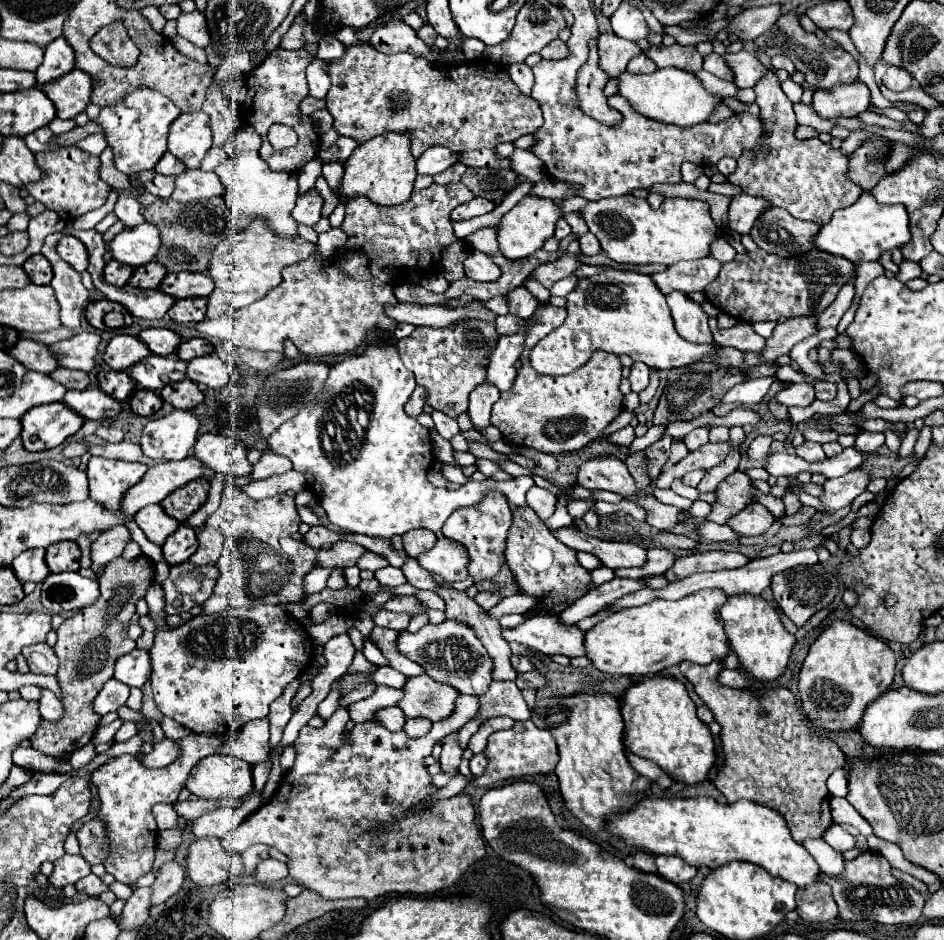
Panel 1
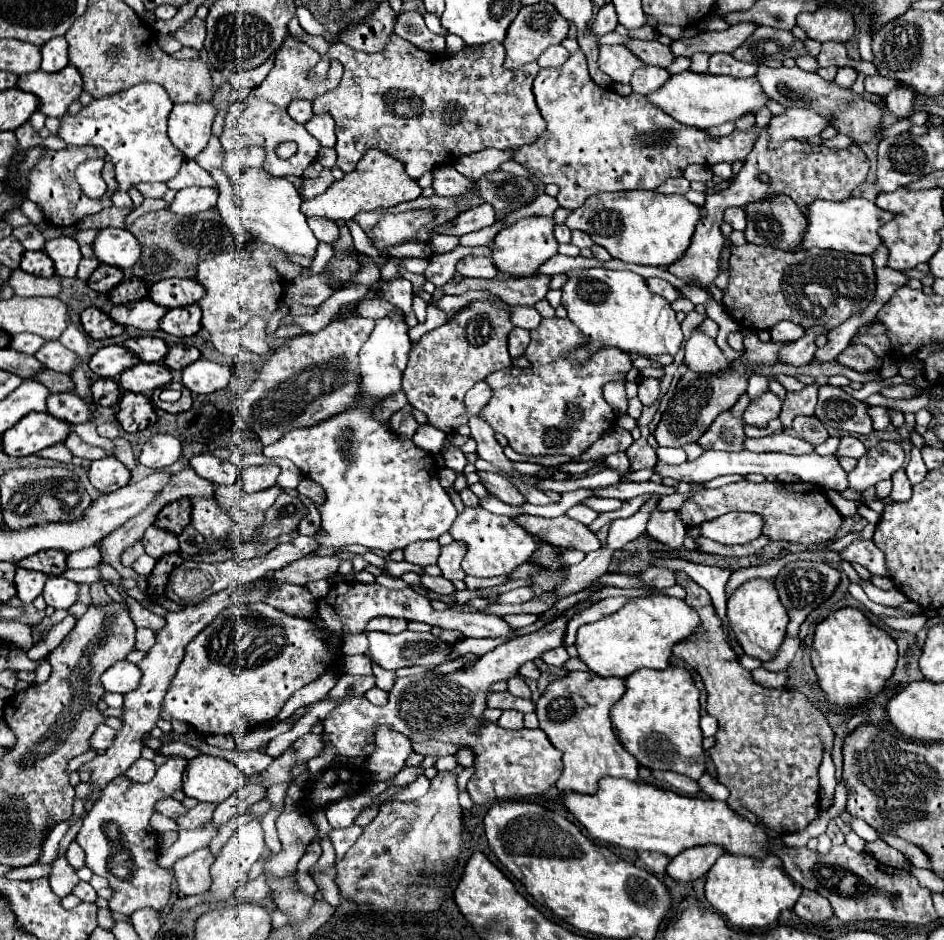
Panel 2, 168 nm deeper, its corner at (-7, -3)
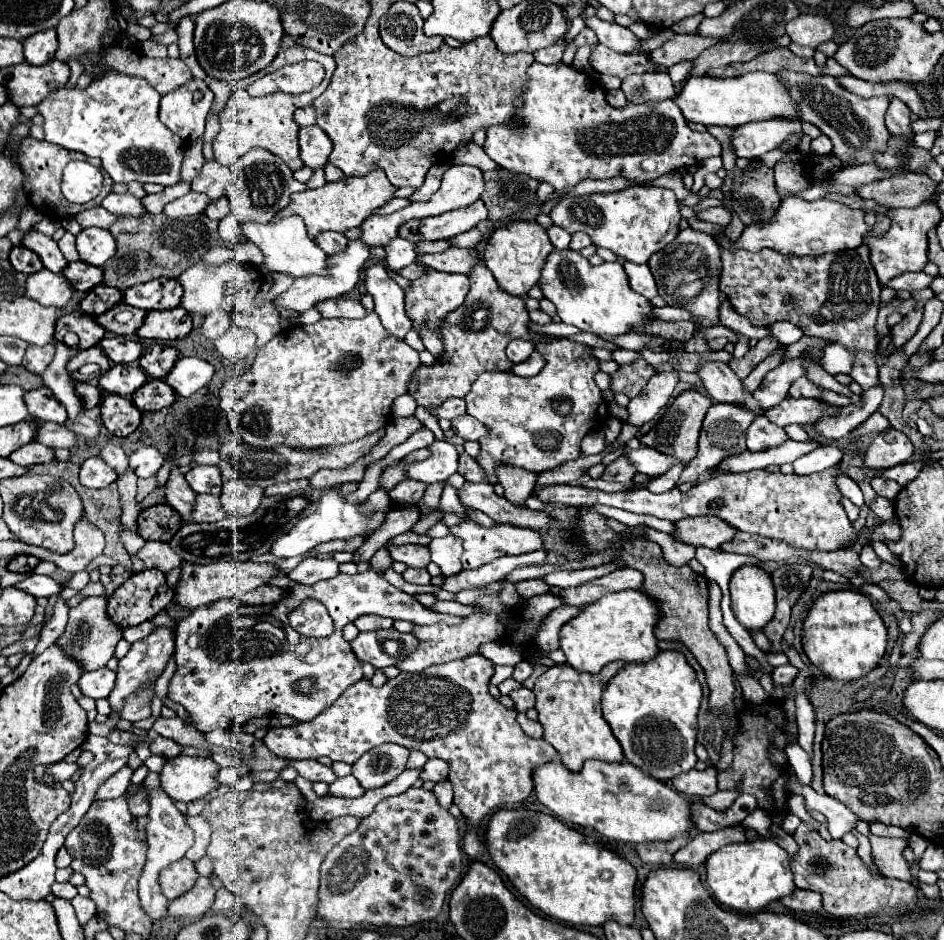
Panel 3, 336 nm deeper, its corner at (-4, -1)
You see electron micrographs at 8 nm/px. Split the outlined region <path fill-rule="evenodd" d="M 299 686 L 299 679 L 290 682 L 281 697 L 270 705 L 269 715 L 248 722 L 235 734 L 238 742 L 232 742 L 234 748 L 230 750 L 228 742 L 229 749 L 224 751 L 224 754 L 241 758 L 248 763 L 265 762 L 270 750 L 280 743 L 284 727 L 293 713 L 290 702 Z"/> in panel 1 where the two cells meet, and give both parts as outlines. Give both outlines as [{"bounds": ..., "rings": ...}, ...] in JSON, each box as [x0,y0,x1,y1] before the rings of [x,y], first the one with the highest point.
[{"bounds":[269,679,300,749],"rings":[[[299,679],[290,682],[281,697],[270,705],[269,709],[269,745],[270,749],[274,748],[280,743],[281,734],[283,734],[284,727],[288,724],[288,721],[293,713],[293,708],[290,707],[290,702],[296,695],[296,691],[300,686]]]},{"bounds":[224,715,271,763],"rings":[[[269,715],[264,716],[264,718],[258,718],[257,720],[251,720],[250,722],[248,722],[248,724],[246,724],[242,729],[239,730],[239,733],[235,734],[235,738],[238,738],[238,742],[232,742],[232,744],[234,744],[234,748],[232,748],[232,750],[230,750],[230,747],[229,747],[230,742],[228,742],[227,746],[228,746],[229,749],[224,751],[224,754],[232,755],[232,756],[241,758],[241,760],[244,760],[245,762],[248,762],[248,763],[265,762],[265,759],[268,757],[268,753],[270,753],[270,750],[271,750],[270,749],[270,745],[269,745],[269,736],[270,736],[270,734],[269,734],[269,727],[270,727]]]}]

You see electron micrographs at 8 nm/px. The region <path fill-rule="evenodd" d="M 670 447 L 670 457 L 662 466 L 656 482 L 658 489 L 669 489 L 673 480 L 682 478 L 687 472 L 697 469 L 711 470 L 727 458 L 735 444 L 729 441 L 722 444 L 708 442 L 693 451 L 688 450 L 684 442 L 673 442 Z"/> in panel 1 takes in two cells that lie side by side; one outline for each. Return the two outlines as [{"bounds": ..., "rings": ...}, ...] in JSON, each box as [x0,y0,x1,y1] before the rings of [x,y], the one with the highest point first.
[{"bounds":[656,441,735,489],"rings":[[[729,441],[722,444],[712,444],[712,442],[703,444],[698,449],[690,451],[686,458],[674,464],[666,472],[660,472],[656,486],[658,486],[658,489],[669,489],[673,480],[682,478],[687,472],[697,469],[711,470],[727,458],[734,447],[735,444]]]},{"bounds":[660,442,690,473],"rings":[[[678,442],[678,443],[672,443],[672,446],[670,446],[670,457],[668,457],[667,462],[665,462],[665,465],[662,466],[662,469],[660,470],[661,473],[666,472],[669,468],[671,468],[674,464],[681,462],[686,456],[689,454],[690,450],[686,448],[686,445],[684,442]]]}]

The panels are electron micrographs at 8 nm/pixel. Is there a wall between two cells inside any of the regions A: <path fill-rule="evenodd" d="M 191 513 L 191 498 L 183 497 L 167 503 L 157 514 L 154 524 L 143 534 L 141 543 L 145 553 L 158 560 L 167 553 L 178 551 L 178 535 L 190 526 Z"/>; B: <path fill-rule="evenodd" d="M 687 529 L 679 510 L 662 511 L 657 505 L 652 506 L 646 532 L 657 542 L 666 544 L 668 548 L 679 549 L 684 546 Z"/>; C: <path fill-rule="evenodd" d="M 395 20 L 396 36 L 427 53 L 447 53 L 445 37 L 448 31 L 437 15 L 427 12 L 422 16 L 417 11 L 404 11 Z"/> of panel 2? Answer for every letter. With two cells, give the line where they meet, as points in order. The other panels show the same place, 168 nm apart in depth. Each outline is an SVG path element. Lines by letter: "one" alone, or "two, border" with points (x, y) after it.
A: two, border (153, 525), (173, 532), (177, 536)
B: one
C: two, border (424, 16), (424, 23), (433, 32), (440, 34), (444, 38)

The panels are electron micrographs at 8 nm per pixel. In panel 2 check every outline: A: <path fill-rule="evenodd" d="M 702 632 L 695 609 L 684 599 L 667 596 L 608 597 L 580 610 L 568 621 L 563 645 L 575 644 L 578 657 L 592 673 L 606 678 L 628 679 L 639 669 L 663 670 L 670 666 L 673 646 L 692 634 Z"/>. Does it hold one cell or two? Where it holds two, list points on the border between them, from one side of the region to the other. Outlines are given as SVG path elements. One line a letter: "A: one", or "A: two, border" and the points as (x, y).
A: two, border (632, 599), (615, 612), (593, 622), (583, 624), (575, 633), (574, 643)

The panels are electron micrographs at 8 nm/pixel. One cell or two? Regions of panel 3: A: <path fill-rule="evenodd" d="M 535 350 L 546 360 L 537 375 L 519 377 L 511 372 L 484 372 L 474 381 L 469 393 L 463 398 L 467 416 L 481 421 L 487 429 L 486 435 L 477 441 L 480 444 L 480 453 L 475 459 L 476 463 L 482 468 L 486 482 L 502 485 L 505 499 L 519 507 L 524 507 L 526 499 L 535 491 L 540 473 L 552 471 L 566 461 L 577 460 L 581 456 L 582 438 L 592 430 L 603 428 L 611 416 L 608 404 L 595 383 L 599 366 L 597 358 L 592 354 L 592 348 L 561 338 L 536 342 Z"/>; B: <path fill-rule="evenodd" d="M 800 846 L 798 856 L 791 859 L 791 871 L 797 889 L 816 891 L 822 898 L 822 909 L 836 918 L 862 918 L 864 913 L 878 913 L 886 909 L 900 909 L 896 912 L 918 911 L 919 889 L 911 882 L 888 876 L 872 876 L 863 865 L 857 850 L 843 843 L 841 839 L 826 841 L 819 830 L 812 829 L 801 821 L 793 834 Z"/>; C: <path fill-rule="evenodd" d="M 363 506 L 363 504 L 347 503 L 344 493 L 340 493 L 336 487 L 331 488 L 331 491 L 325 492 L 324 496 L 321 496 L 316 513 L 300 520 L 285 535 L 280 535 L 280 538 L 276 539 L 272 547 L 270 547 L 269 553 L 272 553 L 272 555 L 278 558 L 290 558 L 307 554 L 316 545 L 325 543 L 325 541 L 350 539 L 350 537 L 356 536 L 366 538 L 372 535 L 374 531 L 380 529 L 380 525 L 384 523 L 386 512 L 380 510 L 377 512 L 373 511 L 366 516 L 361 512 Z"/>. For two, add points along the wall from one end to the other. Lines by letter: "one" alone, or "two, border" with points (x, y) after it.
A: two, border (538, 474), (518, 466), (503, 464), (499, 465), (495, 471), (499, 482)
B: one
C: one

